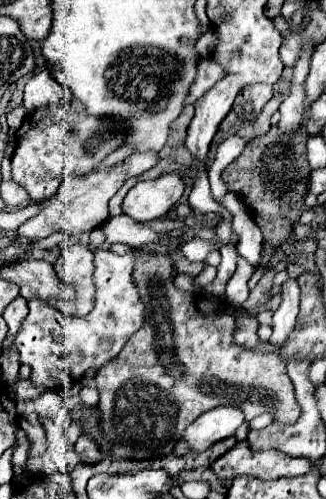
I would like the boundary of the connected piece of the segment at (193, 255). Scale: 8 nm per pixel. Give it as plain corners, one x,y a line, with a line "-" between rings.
191,239
187,243
181,245
181,251
185,253
185,257
191,261
191,263
199,263
199,261
205,261
205,257
217,249
213,243
209,241
203,241
203,239

